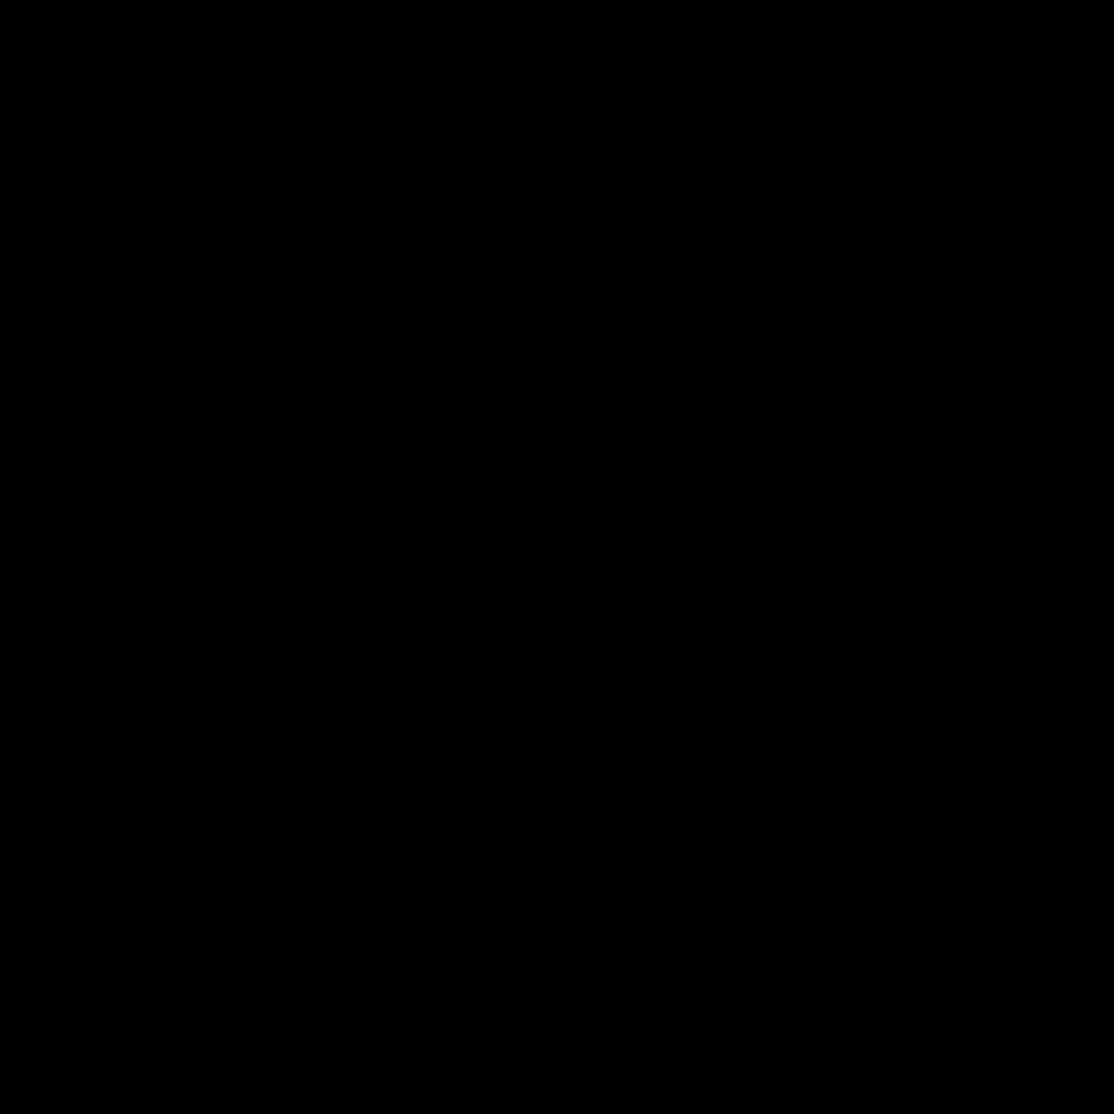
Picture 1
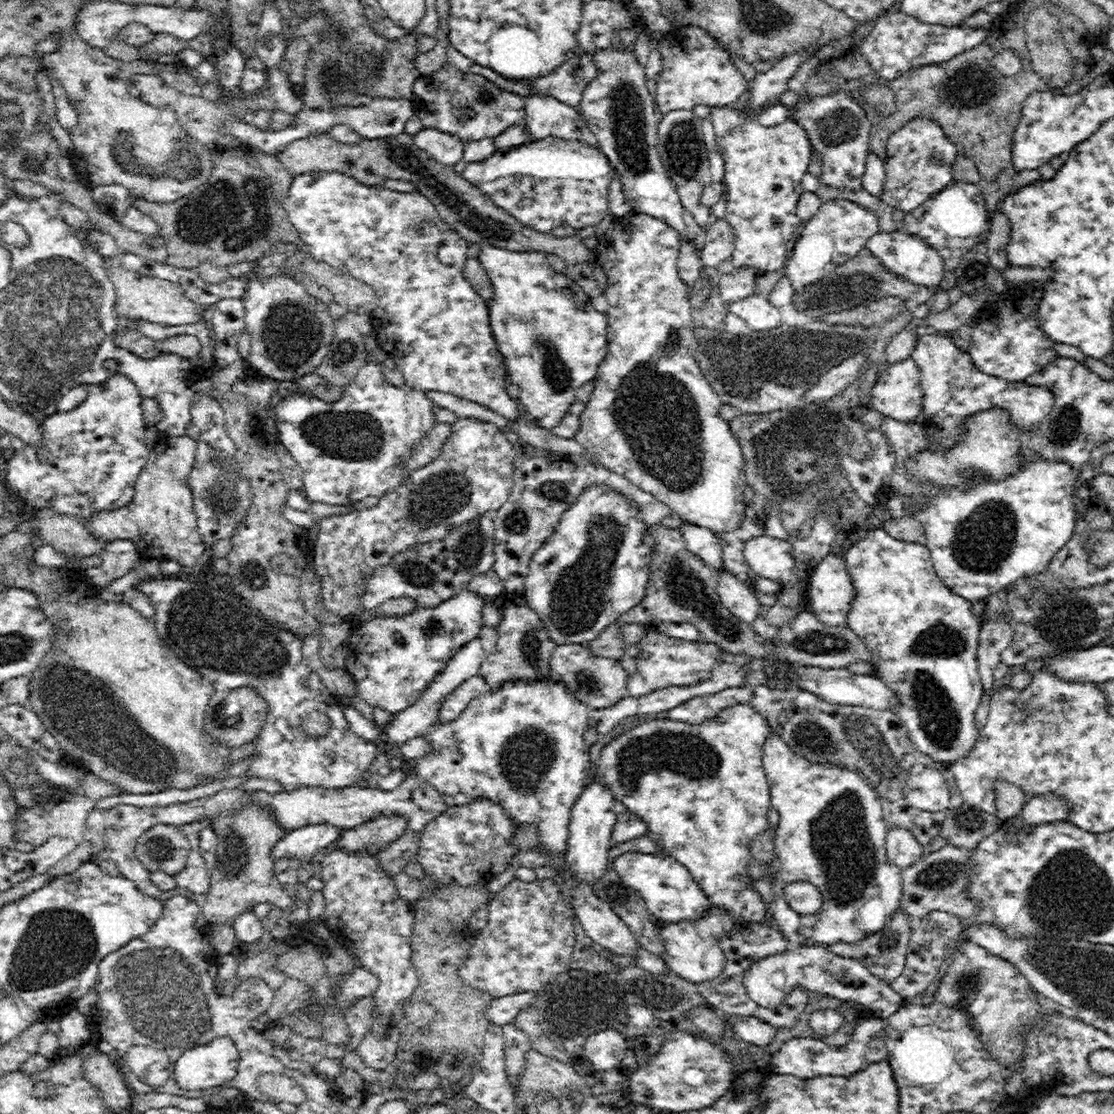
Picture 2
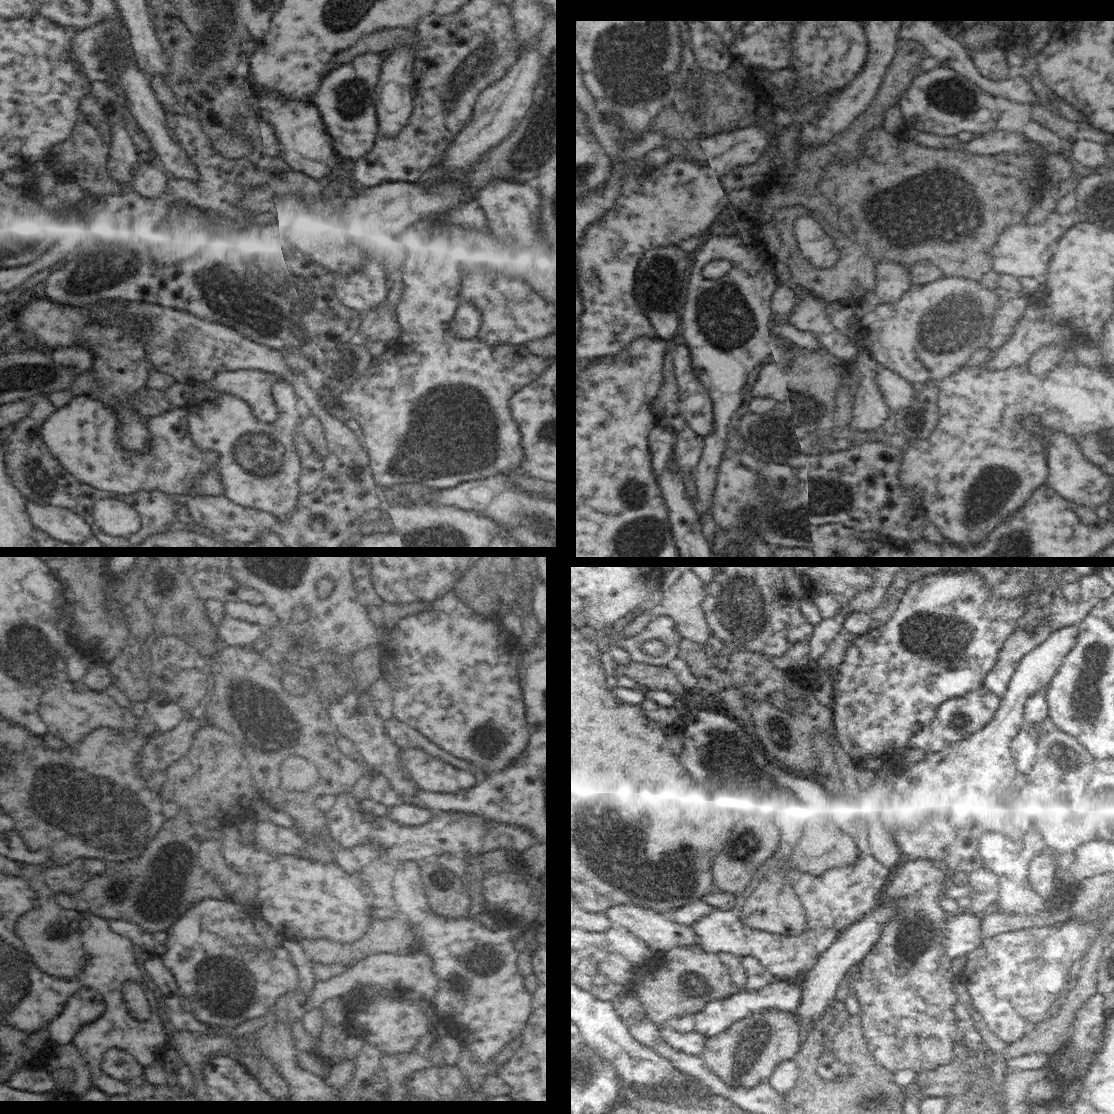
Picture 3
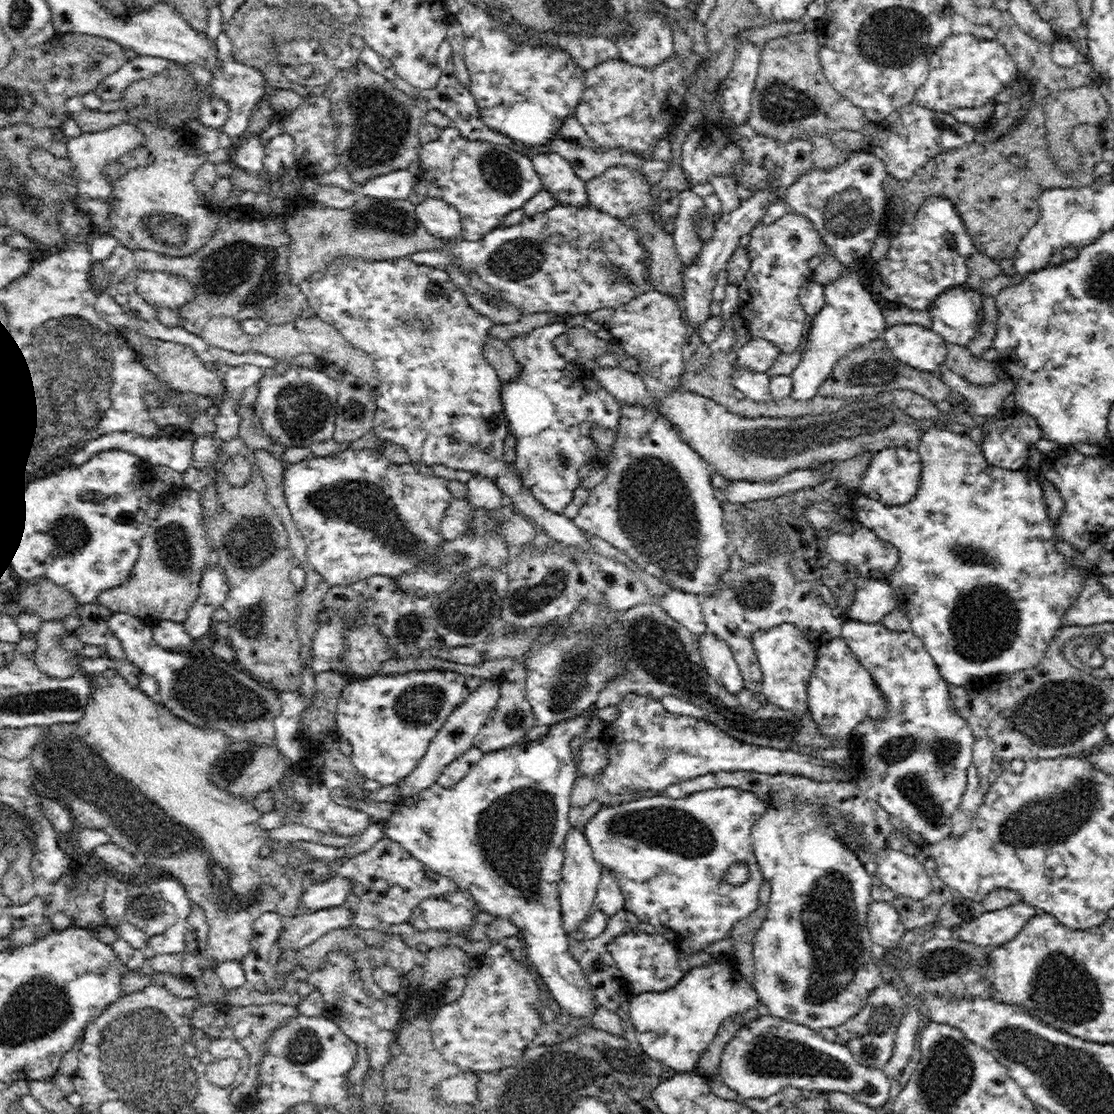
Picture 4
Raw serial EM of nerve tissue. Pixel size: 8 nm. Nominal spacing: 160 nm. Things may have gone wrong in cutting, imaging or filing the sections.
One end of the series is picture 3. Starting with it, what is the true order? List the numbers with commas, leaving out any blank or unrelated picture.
3, 2, 4

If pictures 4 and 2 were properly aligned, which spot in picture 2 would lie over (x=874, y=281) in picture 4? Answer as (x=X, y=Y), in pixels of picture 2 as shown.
(x=865, y=192)

